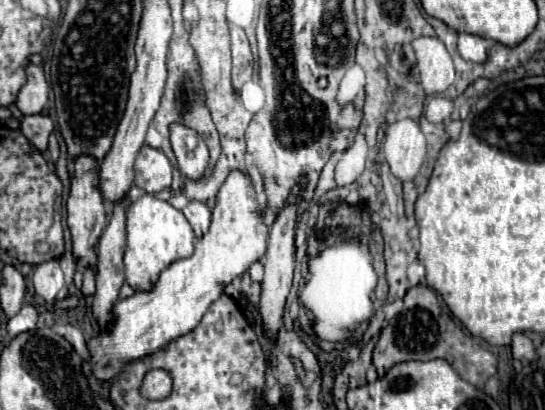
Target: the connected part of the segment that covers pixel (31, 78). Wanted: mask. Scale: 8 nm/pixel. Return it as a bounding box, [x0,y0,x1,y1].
[16,64,48,116]

